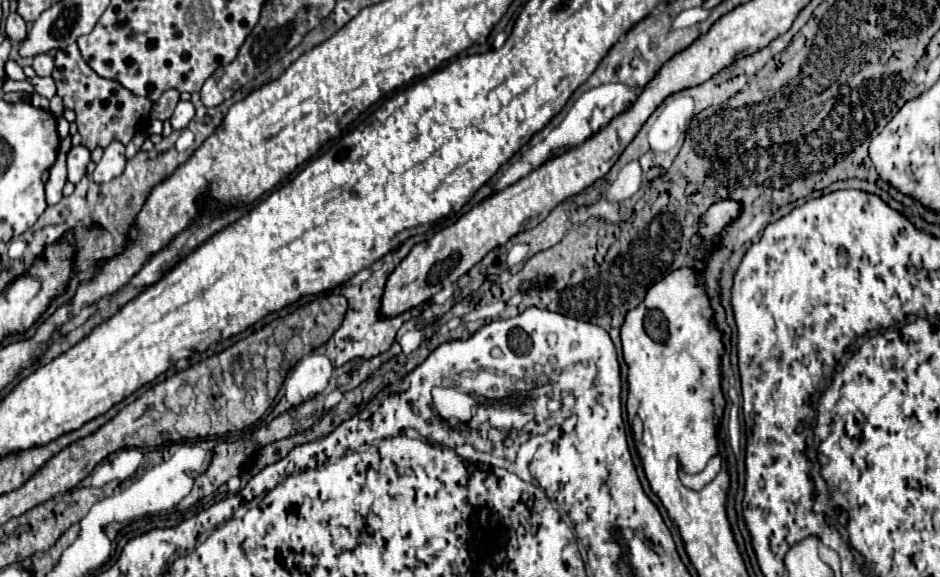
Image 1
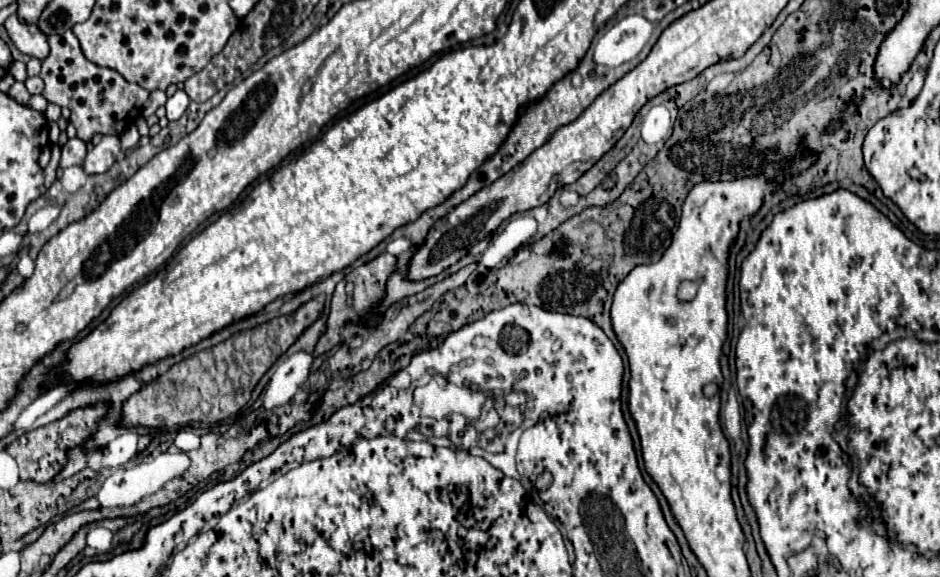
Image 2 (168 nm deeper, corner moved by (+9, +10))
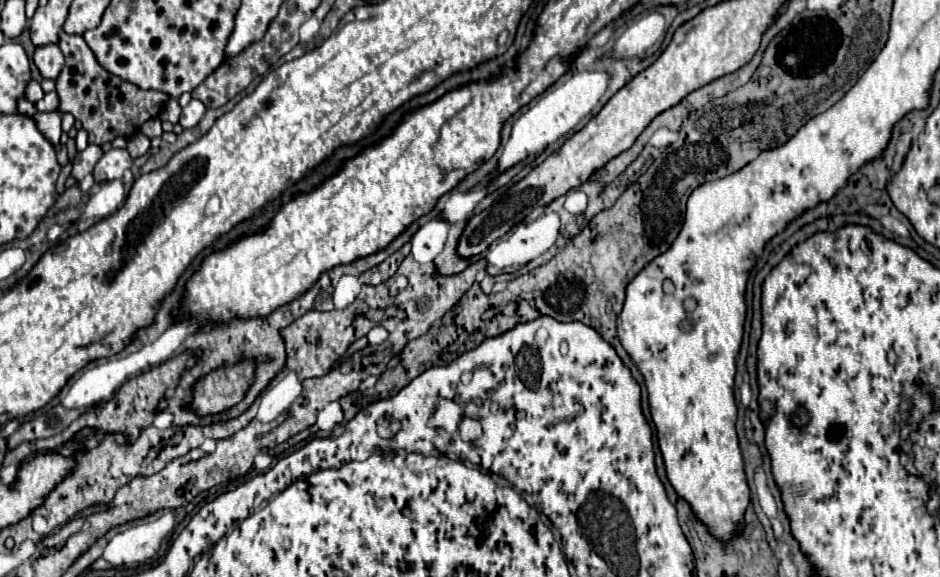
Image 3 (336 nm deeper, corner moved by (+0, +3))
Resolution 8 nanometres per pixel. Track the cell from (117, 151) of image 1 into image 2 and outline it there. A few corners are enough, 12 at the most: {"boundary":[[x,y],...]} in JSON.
{"boundary":[[104,135],[88,151],[88,175],[108,171],[120,151],[114,135]]}

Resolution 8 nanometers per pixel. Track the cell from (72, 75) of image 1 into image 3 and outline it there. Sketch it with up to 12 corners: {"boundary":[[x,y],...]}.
{"boundary":[[61,30],[59,112],[101,146],[133,134],[169,94],[103,70],[83,36]]}

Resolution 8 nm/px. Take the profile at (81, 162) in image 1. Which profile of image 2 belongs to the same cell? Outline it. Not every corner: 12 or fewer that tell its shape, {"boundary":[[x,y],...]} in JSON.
{"boundary":[[78,137],[62,147],[60,167],[82,165],[86,143]]}

